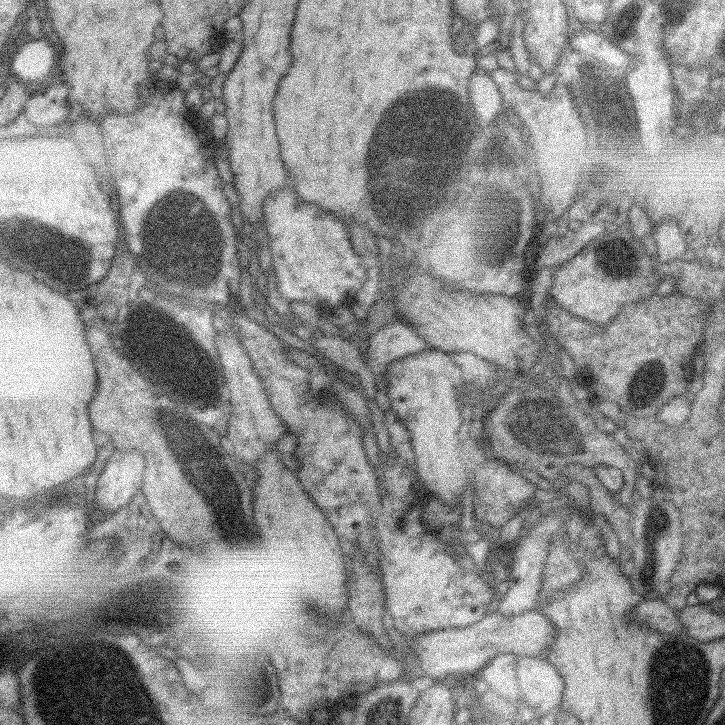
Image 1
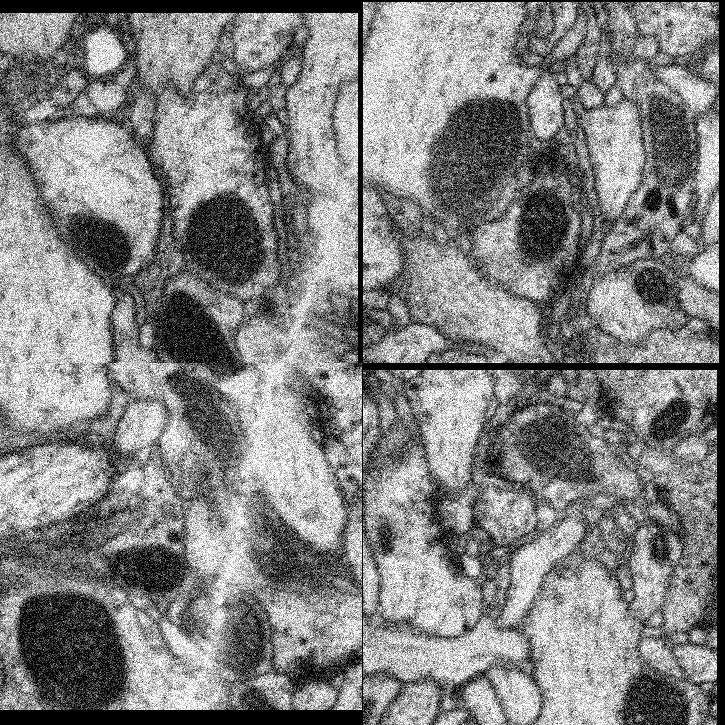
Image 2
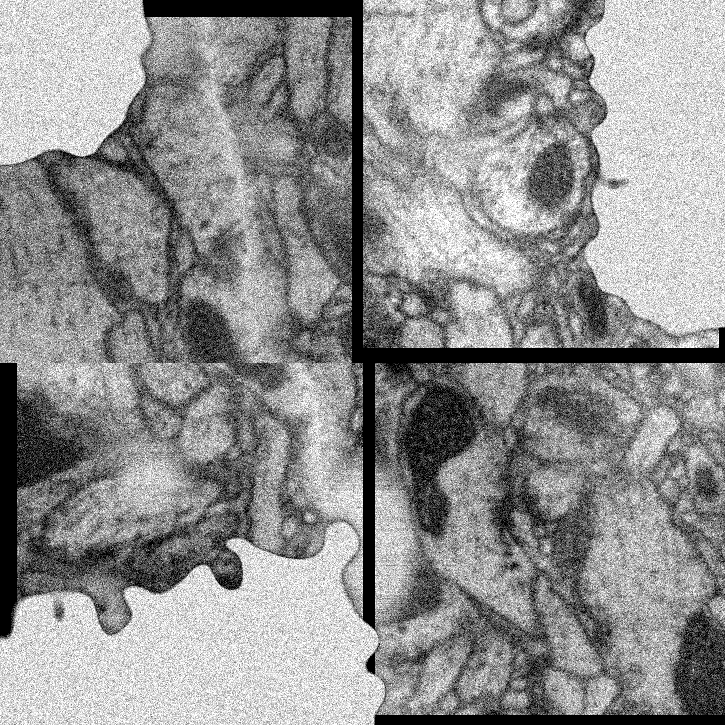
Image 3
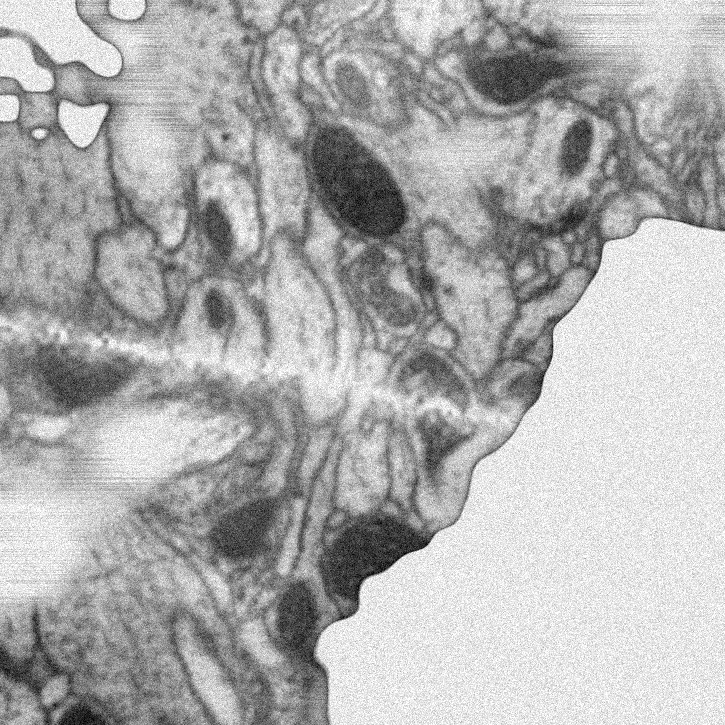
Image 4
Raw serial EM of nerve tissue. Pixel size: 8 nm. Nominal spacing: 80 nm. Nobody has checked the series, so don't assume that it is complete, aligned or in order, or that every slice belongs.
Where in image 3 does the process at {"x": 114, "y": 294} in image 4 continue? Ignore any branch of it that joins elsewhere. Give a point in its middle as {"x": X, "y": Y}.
{"x": 172, "y": 376}

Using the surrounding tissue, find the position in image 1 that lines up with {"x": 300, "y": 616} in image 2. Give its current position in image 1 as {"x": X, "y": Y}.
{"x": 308, "y": 651}

